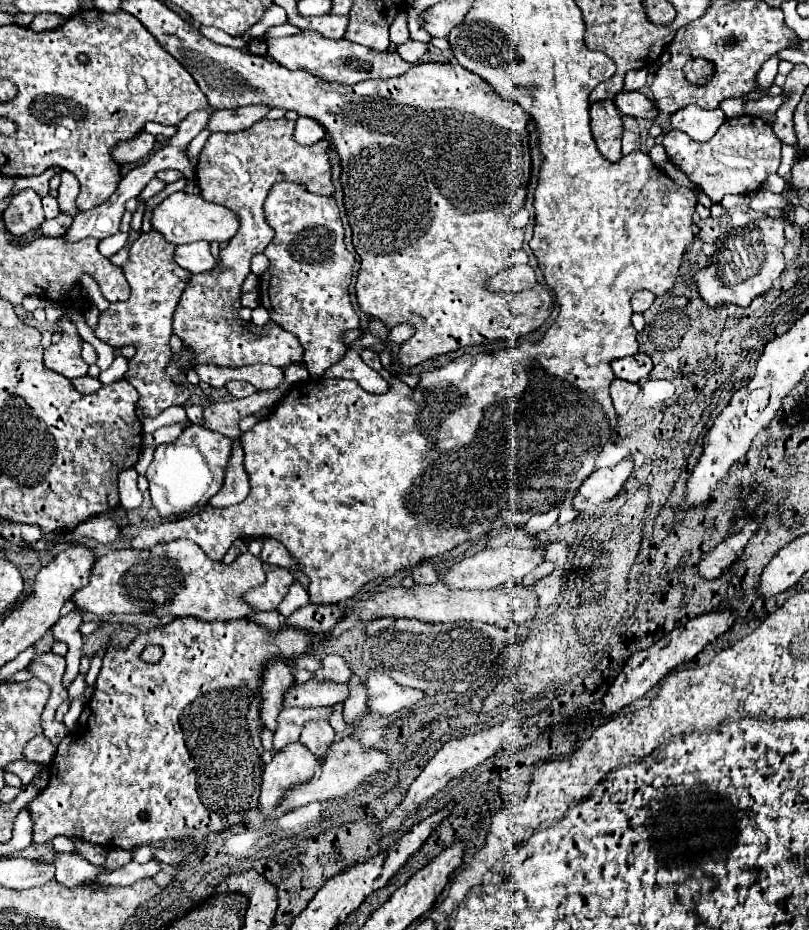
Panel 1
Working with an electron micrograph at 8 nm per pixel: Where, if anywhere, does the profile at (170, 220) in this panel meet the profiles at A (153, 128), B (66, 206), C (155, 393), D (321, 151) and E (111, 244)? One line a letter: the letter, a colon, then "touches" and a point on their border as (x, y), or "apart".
A: apart
B: apart
C: touches (164, 236)
D: touches (228, 209)
E: apart

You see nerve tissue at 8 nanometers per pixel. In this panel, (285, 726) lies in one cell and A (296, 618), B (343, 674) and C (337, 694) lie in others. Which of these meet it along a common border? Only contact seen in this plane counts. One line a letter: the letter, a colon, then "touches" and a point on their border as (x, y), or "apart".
A: apart
B: apart
C: touches (308, 706)

